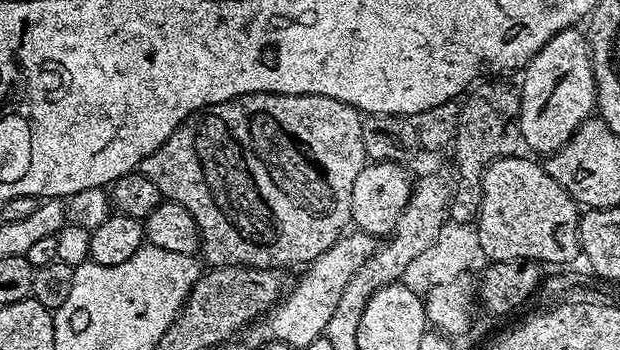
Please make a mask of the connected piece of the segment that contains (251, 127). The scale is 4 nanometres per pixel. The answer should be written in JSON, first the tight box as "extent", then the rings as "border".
{"extent":[140,93,368,270],"border":[[[249,93],[228,99],[224,103],[210,105],[200,109],[183,121],[172,131],[172,135],[154,152],[151,157],[143,157],[140,171],[156,187],[160,187],[163,198],[175,201],[184,206],[196,219],[200,238],[201,256],[206,256],[207,266],[247,265],[253,269],[285,270],[285,265],[305,267],[315,261],[328,247],[336,244],[347,232],[351,224],[352,186],[356,184],[356,175],[367,165],[368,158],[364,151],[364,135],[362,134],[363,114],[348,103],[331,97],[321,97],[319,93]]]}

